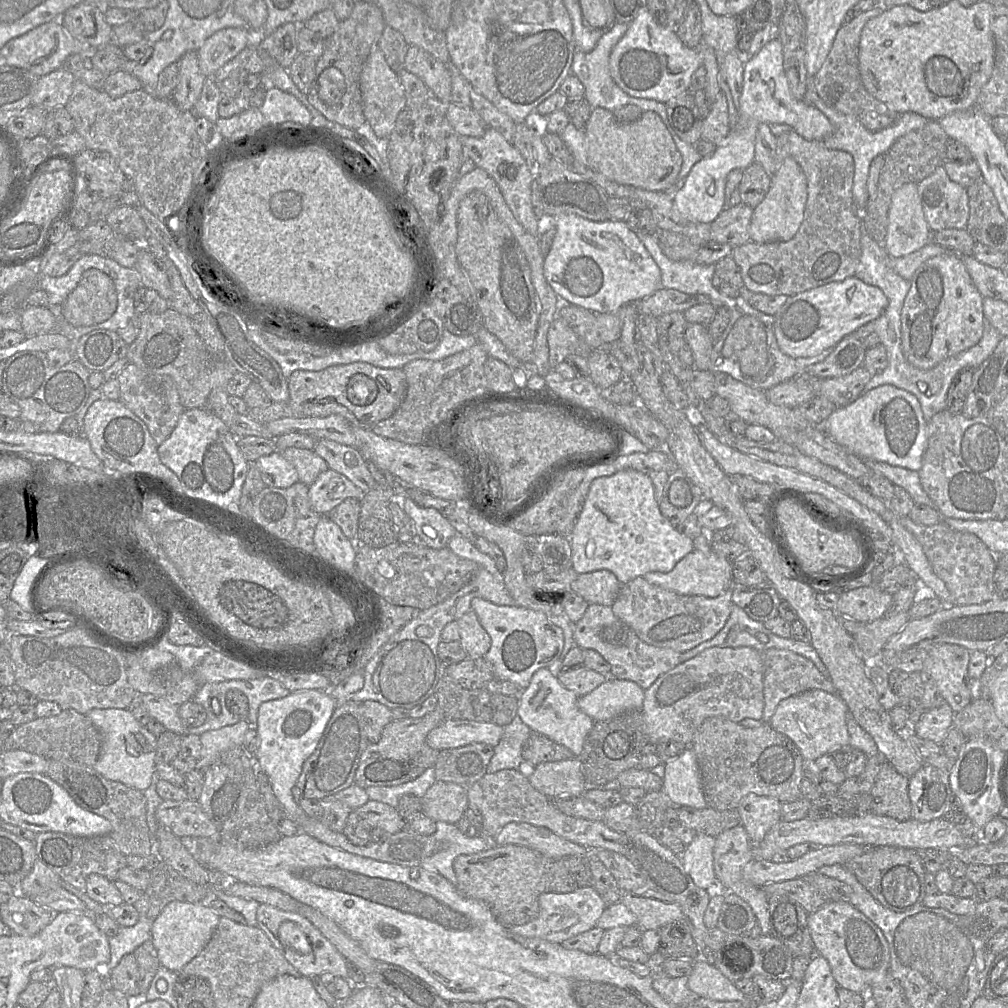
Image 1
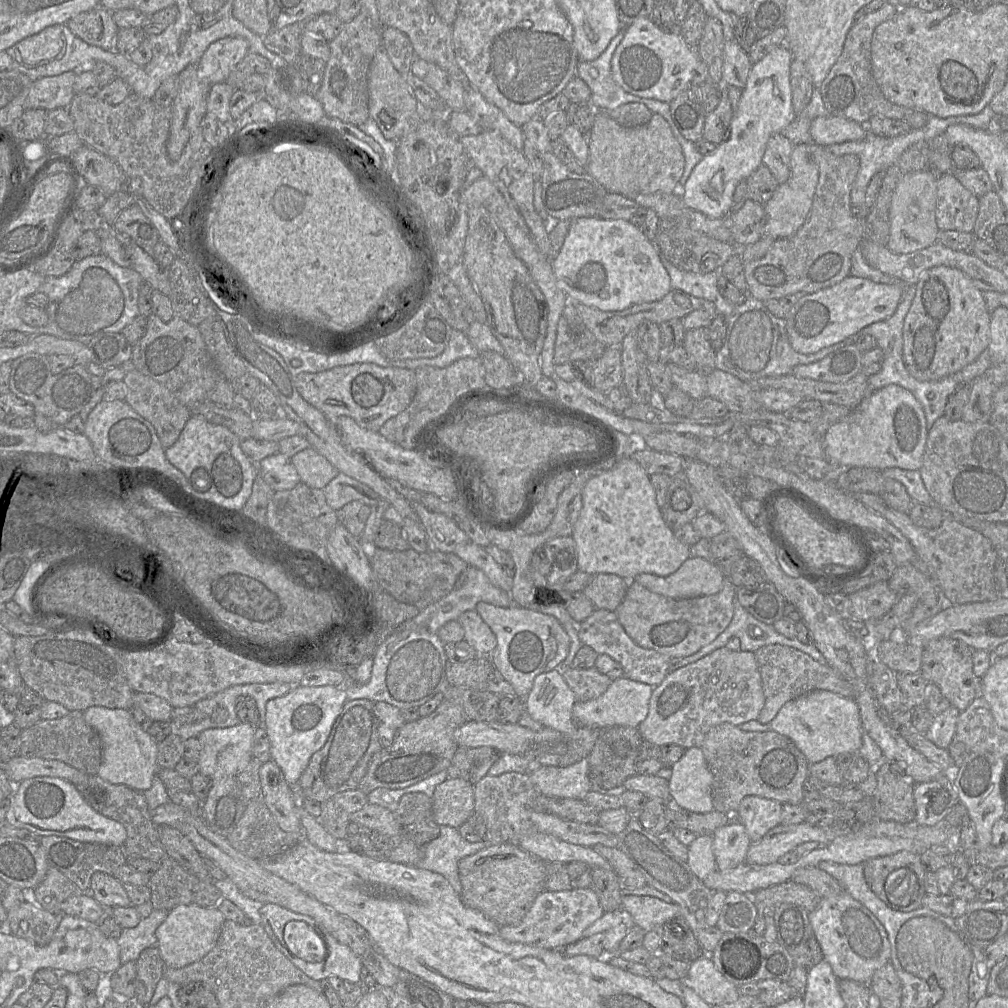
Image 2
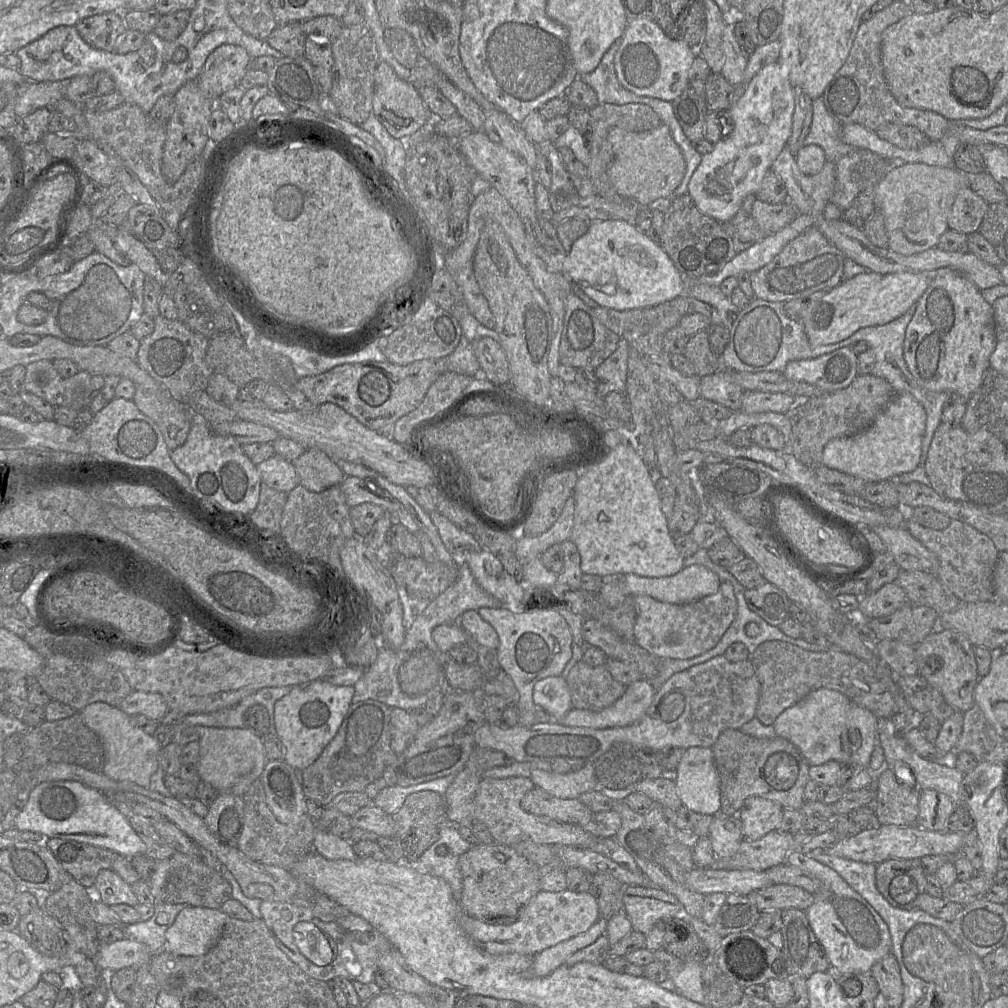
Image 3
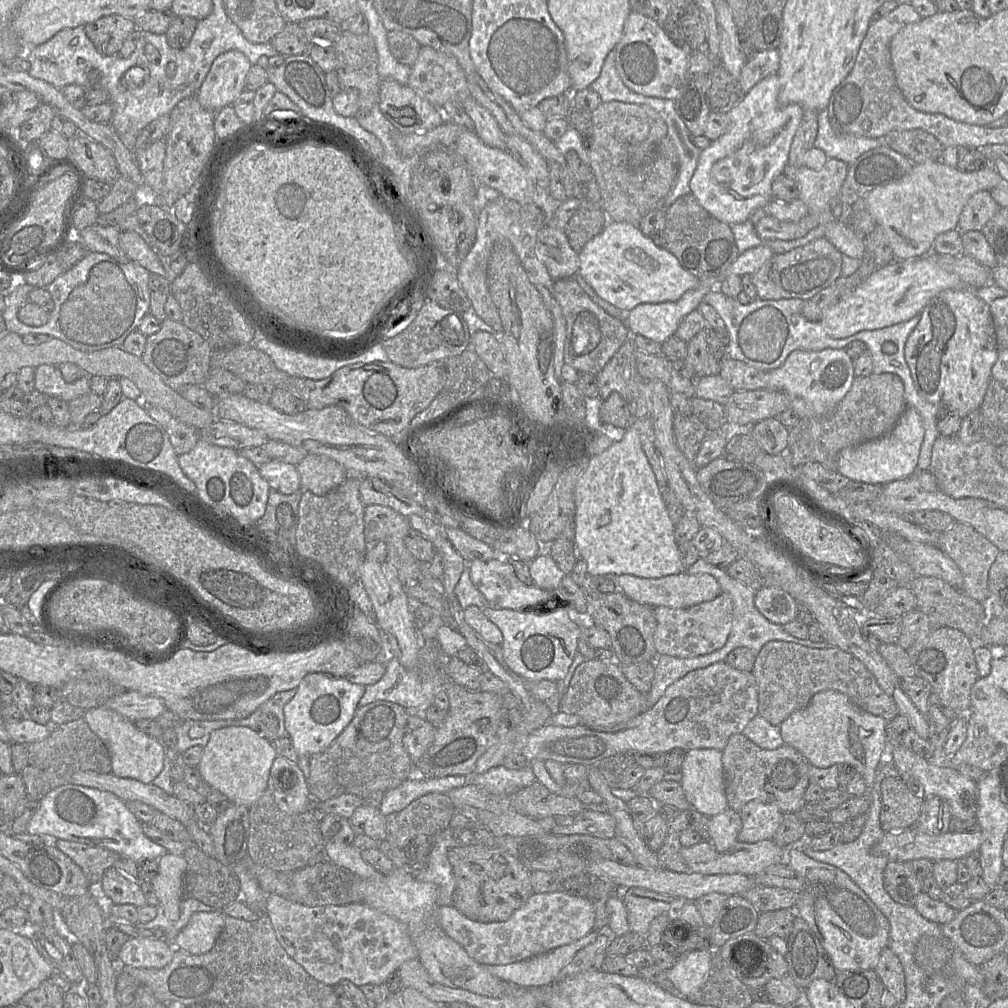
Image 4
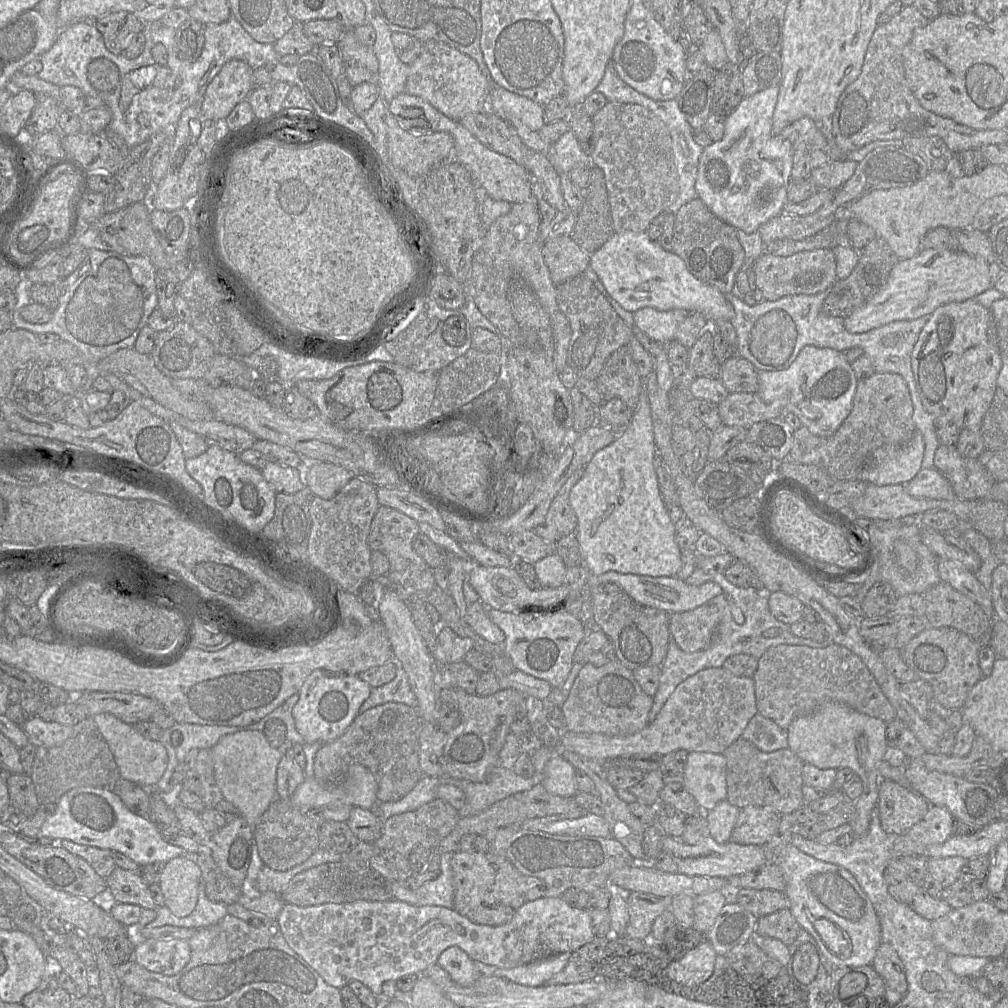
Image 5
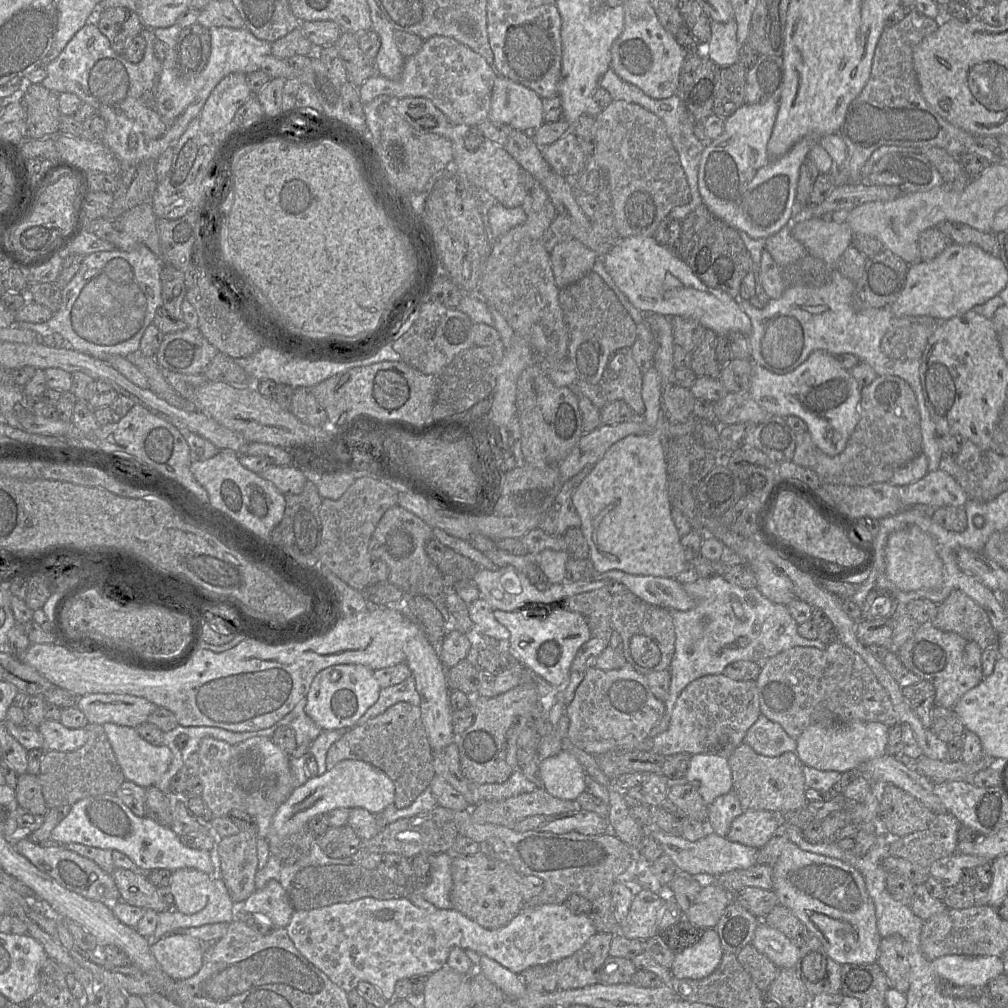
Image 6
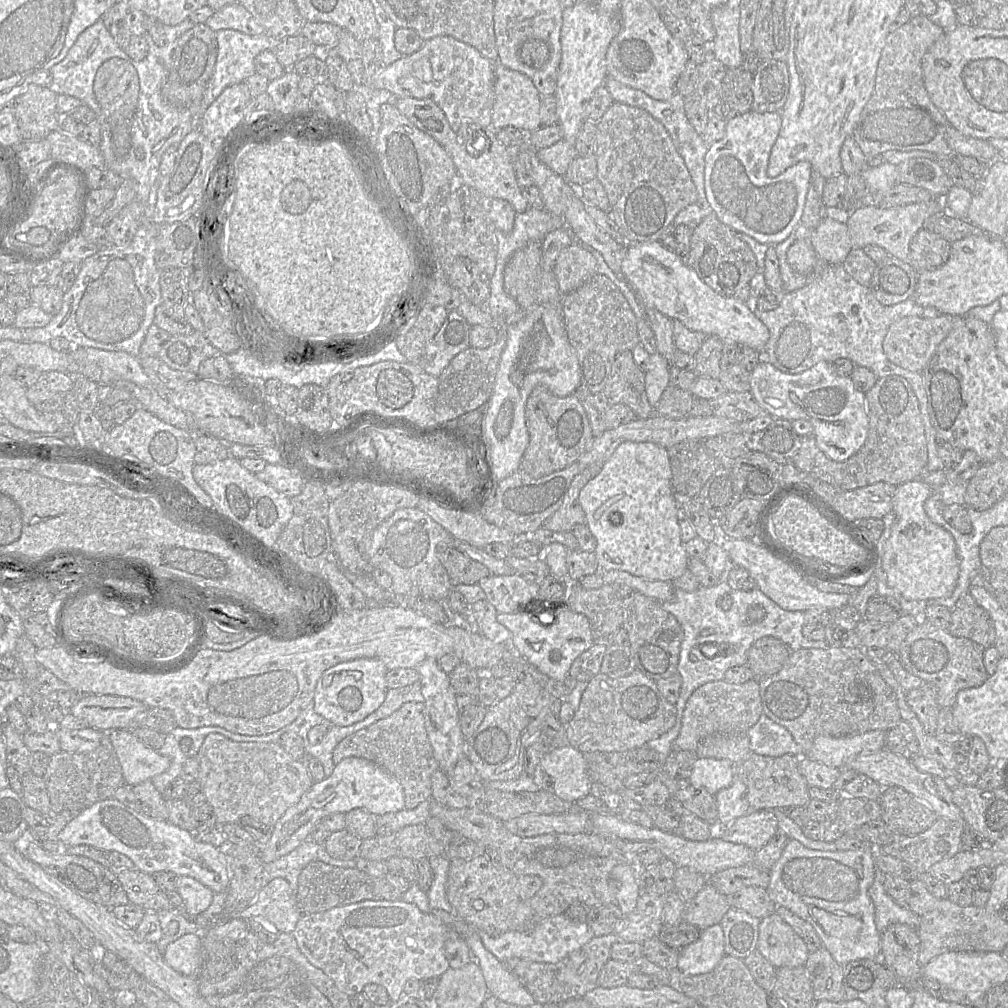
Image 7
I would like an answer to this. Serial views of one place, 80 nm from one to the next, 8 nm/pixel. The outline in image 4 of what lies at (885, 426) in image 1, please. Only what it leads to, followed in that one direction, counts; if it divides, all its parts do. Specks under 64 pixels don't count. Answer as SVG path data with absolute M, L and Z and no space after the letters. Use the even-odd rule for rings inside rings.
M907 406L898 422L887 435L843 449L837 460L837 472L851 481L885 485L902 480L917 472L917 464L925 430L918 411Z

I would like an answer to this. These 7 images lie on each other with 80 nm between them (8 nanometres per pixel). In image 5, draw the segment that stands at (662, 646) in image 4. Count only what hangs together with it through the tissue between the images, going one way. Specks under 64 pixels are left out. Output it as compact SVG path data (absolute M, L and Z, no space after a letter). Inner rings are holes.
M703 604L693 610L669 614L669 631L682 651L693 653L710 646L719 622L718 608Z

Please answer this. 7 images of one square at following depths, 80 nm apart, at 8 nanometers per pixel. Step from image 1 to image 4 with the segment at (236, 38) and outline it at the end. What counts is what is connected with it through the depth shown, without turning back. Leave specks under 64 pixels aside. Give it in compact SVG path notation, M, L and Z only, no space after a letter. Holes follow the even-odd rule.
M230 50L220 54L196 93L205 109L218 112L232 103L245 90L247 75L252 67L245 54Z

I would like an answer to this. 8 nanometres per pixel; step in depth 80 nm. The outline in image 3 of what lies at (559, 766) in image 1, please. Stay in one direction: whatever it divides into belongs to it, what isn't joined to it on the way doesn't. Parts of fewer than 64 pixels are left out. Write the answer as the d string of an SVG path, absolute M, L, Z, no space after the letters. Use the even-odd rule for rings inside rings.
M586 763L581 769L568 773L532 768L529 778L534 787L560 799L579 799L583 793L598 789L593 763Z

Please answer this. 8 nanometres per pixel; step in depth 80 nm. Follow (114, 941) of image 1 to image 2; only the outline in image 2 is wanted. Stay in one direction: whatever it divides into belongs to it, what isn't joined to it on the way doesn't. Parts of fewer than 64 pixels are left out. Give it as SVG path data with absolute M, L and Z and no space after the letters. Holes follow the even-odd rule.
M153 910L149 916L142 918L133 928L123 928L116 940L120 950L120 961L126 963L137 961L140 953L152 946L156 946L156 929L166 919L167 910Z

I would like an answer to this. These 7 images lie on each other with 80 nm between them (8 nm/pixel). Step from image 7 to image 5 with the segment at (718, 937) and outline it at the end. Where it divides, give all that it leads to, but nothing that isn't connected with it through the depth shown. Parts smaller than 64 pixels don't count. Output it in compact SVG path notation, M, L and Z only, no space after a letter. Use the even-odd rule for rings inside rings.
M707 940L688 951L683 957L674 959L665 968L665 975L681 985L691 986L705 982L713 973L718 954Z

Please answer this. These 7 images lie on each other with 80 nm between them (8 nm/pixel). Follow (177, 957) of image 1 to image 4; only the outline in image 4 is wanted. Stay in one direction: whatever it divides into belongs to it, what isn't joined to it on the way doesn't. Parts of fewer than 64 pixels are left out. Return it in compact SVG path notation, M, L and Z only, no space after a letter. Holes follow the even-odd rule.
M221 910L194 913L187 925L174 938L176 950L205 954L212 949L225 925Z

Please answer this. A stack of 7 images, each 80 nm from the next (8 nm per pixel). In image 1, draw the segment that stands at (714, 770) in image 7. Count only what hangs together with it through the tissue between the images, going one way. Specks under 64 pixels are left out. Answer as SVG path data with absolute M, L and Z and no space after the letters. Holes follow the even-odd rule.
M686 747L678 757L663 763L665 775L662 790L674 805L697 809L708 807L696 753L691 747Z

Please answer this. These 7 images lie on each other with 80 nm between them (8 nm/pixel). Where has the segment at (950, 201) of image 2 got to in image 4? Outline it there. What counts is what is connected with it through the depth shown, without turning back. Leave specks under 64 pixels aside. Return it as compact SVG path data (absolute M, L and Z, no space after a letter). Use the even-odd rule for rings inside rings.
M990 191L975 193L964 206L959 217L957 229L961 232L970 230L981 231L1000 207L992 198Z

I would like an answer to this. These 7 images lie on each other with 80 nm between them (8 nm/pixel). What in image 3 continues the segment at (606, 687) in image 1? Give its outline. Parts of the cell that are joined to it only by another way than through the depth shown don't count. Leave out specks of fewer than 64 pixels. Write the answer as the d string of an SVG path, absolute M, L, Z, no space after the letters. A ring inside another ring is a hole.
M641 679L626 686L624 694L611 706L601 711L572 708L561 724L598 729L627 726L642 718L655 693L651 682Z

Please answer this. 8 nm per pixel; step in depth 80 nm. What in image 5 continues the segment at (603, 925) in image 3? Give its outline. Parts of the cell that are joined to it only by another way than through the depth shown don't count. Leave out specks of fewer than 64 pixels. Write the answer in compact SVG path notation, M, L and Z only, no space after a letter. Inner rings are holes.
M570 952L554 954L514 968L500 968L474 961L481 975L495 976L516 984L538 987L560 972L570 959Z

